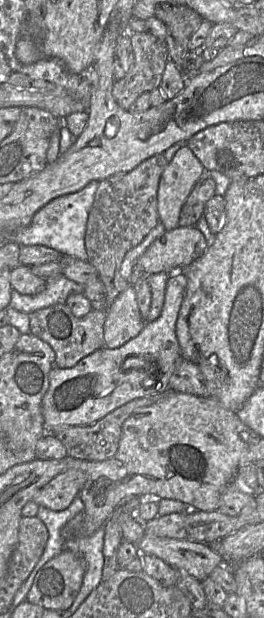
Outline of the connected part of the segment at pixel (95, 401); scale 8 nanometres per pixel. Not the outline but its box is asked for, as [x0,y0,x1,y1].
[41,272,188,434]

